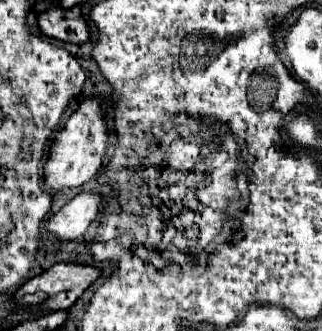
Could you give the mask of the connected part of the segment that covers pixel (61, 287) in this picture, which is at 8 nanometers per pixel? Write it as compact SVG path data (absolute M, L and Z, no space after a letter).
M57 263L51 269L43 271L41 275L29 279L19 291L17 297L23 293L47 293L47 301L43 309L69 309L81 293L101 277L103 269L83 263Z

